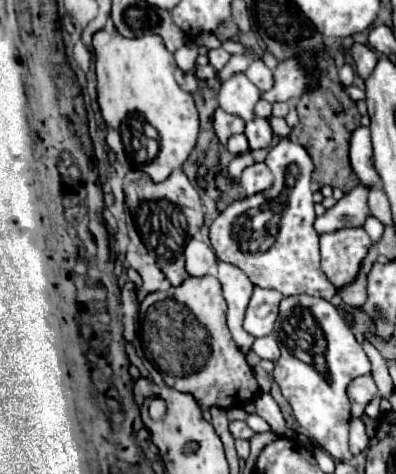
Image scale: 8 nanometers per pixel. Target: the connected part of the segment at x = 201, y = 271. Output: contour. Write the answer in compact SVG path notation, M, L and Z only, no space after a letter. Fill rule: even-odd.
M192 238L188 242L184 256L186 256L186 272L190 276L206 276L218 264L214 250L198 238Z

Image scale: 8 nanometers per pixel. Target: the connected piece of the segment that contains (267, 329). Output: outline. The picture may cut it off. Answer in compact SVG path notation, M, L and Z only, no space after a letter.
M256 286L246 310L244 330L256 338L270 334L278 318L280 300L282 300L282 294L278 294L276 290L266 290Z

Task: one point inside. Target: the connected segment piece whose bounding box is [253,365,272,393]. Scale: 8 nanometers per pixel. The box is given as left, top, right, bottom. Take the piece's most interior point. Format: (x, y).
(262, 377)

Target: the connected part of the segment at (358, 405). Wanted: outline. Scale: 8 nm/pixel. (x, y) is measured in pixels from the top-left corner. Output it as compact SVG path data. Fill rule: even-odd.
M370 374L354 378L348 386L348 398L351 402L351 416L352 418L360 418L364 414L366 404L370 400L374 400L374 396L378 394L378 388L372 380Z

